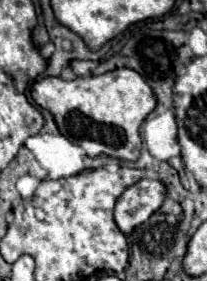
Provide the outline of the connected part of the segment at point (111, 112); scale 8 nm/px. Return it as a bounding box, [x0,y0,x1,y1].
[32,67,156,161]

